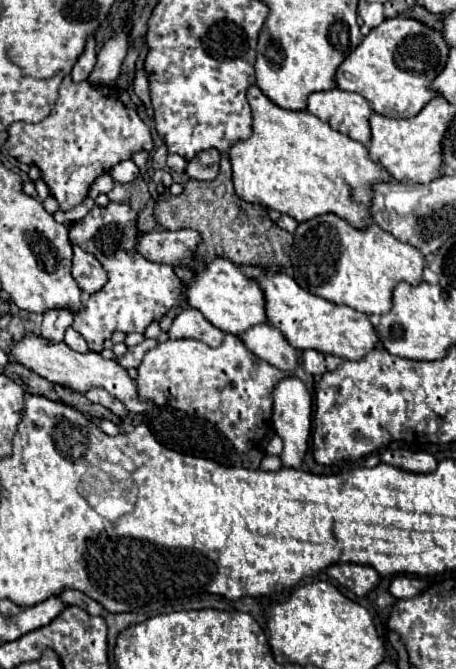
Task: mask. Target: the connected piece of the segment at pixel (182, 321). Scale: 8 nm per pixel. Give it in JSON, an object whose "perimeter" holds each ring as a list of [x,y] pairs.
{"perimeter":[[[183,309],[173,319],[169,339],[197,339],[209,347],[219,347],[225,339],[225,331],[211,325],[199,309]]]}

